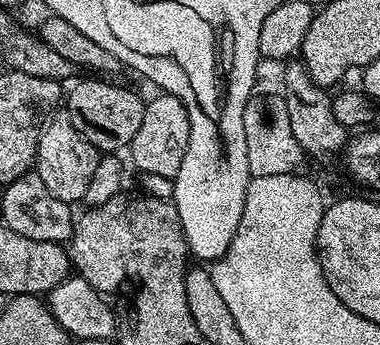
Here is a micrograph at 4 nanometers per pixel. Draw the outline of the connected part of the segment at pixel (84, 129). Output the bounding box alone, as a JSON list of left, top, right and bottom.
[64,76,146,155]

